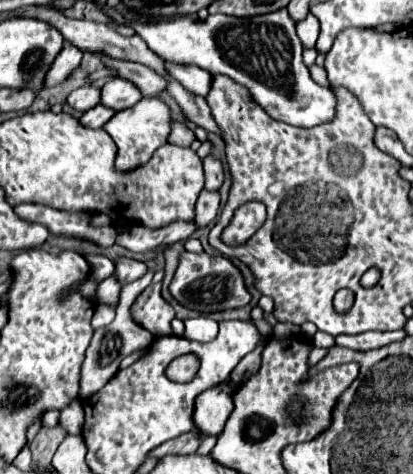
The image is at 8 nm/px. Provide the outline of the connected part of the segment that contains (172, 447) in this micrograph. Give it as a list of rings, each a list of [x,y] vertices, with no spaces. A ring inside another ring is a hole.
[[[191,430],[189,434],[181,434],[181,438],[173,438],[173,442],[165,442],[161,446],[157,446],[157,450],[153,450],[153,454],[149,454],[149,458],[165,458],[169,454],[173,456],[187,456],[193,454],[201,444],[201,438],[197,436],[195,430]]]

